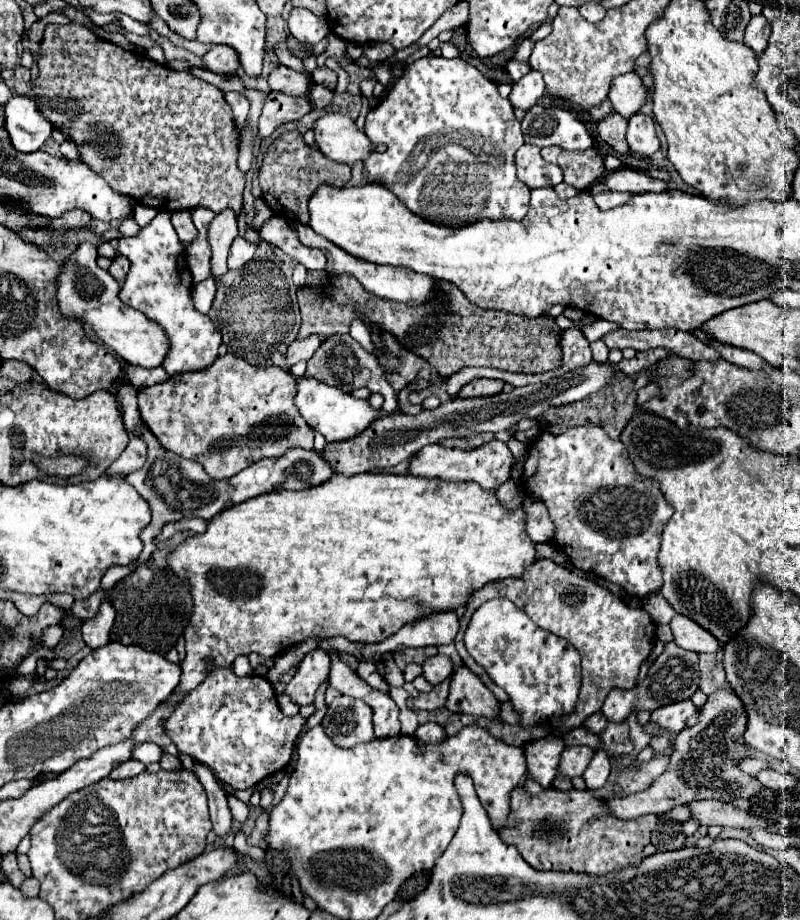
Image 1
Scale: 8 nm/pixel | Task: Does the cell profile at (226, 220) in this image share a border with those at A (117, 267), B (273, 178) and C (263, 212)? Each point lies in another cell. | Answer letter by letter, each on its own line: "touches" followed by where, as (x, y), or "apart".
A: apart
B: apart
C: apart

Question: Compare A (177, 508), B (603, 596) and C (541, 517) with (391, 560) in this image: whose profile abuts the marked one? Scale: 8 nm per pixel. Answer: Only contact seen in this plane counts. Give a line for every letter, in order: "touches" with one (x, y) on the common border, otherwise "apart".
A: touches (271, 491)
B: touches (500, 580)
C: touches (525, 527)

